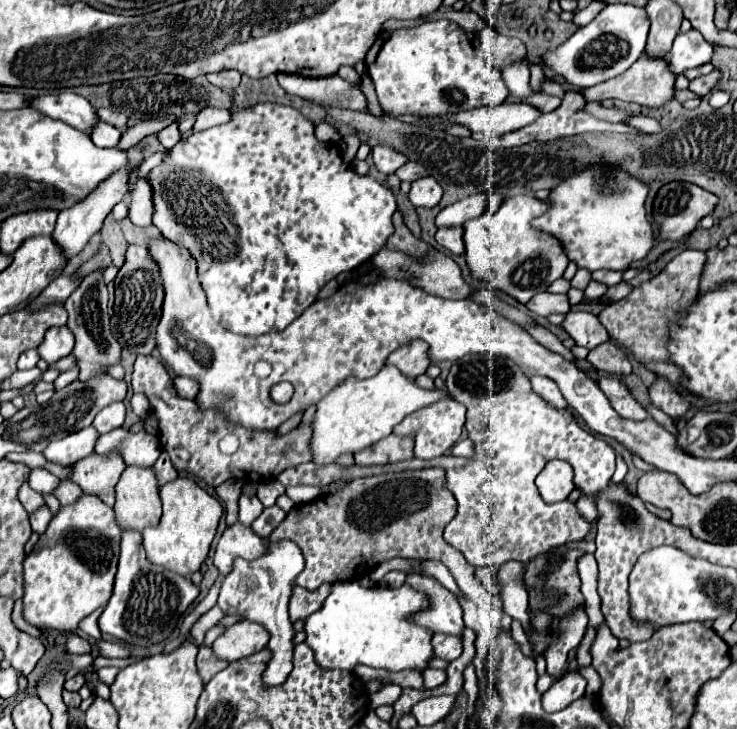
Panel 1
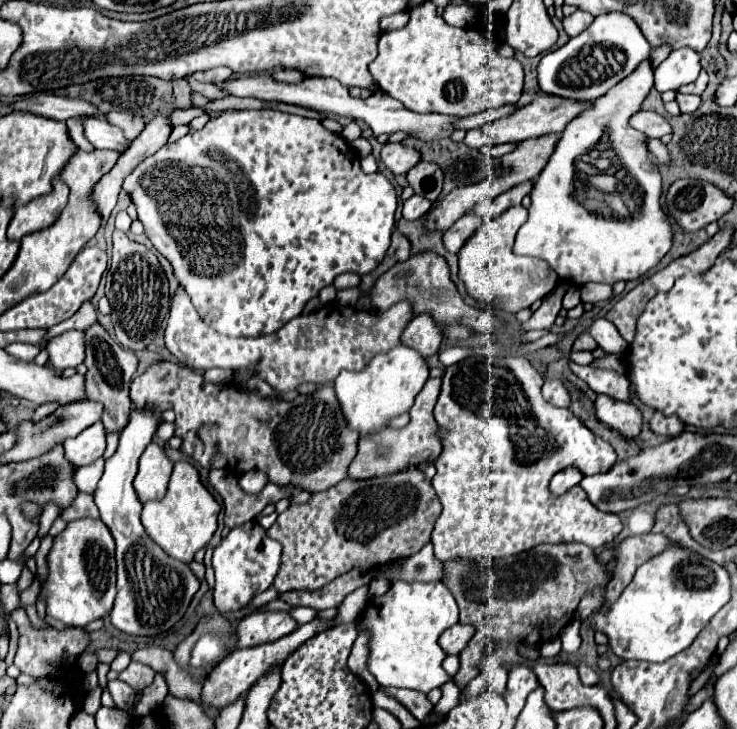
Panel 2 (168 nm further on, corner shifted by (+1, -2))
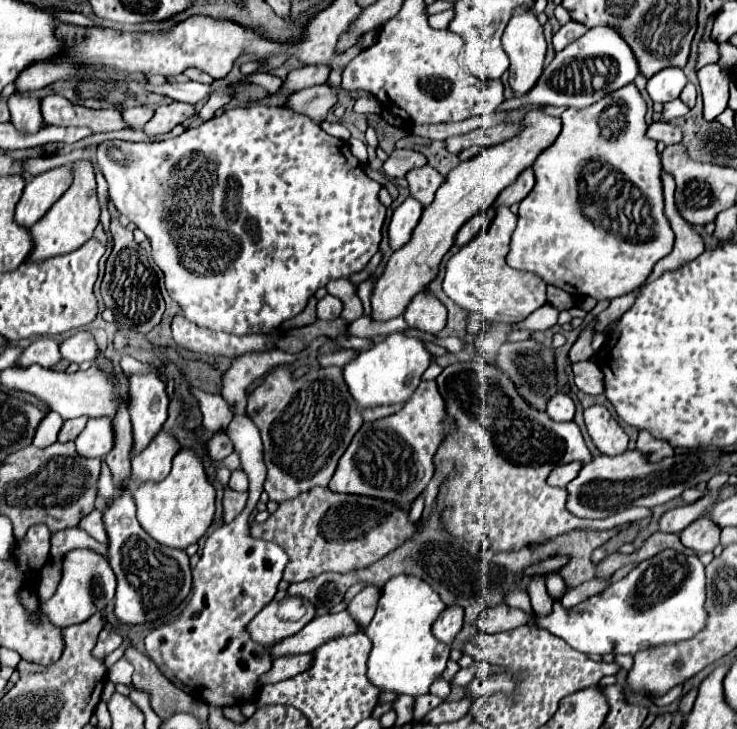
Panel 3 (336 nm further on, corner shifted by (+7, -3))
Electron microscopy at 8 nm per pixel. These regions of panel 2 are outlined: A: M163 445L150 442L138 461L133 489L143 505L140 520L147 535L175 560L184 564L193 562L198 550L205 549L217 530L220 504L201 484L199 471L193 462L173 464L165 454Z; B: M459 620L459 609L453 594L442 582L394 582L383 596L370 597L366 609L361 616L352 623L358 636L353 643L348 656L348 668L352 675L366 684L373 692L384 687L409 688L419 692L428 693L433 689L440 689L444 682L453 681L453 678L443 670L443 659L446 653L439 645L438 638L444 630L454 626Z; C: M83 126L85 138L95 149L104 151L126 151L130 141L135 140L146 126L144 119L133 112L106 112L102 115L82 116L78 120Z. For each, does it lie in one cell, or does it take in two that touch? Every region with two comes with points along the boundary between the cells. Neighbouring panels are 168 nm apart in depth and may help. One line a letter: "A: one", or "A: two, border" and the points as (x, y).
A: two, border (174, 464), (164, 495), (160, 499), (152, 499), (142, 504)
B: two, border (359, 634), (363, 633), (367, 637), (367, 656), (365, 662), (368, 670), (379, 685)
C: two, border (101, 115), (112, 125), (118, 127), (129, 141)

